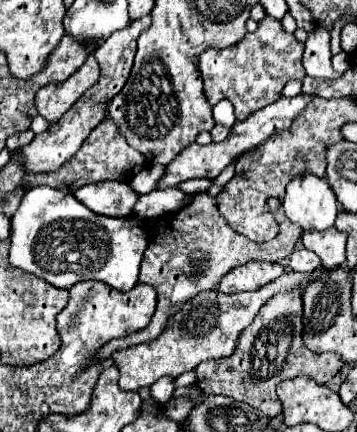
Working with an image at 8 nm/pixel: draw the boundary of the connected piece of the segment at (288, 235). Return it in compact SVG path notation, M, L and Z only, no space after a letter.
M197 193L193 197L193 201L175 215L173 223L167 225L167 229L163 233L159 233L149 243L149 247L145 251L145 257L141 261L139 283L147 283L147 285L155 287L155 291L157 291L157 309L155 309L155 315L151 319L151 323L135 335L127 335L125 339L109 341L107 345L103 345L97 351L93 361L103 363L119 349L133 347L133 345L139 345L139 343L149 343L151 339L159 337L159 333L165 329L169 317L173 317L183 307L183 303L187 303L191 297L195 297L201 291L215 289L219 285L221 277L229 269L239 267L247 261L277 263L277 261L283 261L285 257L289 257L291 251L295 249L295 243L301 235L301 229L285 217L279 199L269 199L269 209L275 215L281 231L275 239L271 239L267 243L255 243L255 241L235 233L227 225L227 221L217 213L217 205L215 205L213 197L209 197L207 193Z

